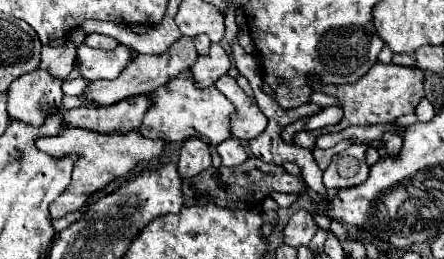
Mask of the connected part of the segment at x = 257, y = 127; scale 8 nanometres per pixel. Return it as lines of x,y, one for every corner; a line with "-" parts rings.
222,76
214,86
236,106
236,114
232,118
232,134
236,138
248,142
264,132
266,116
260,112
256,102
244,94
236,80
232,80
230,76

